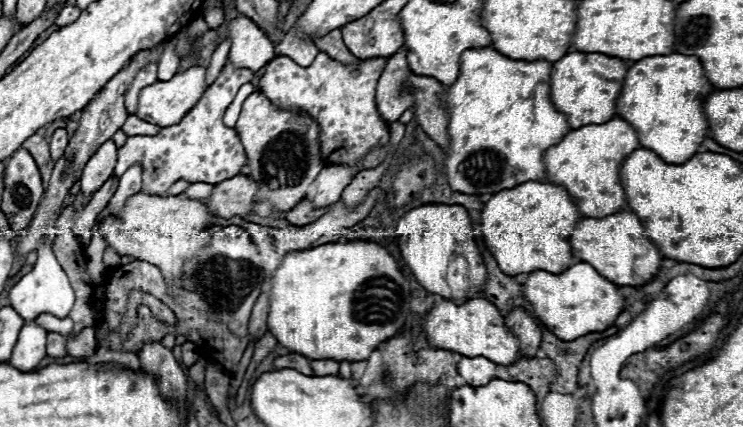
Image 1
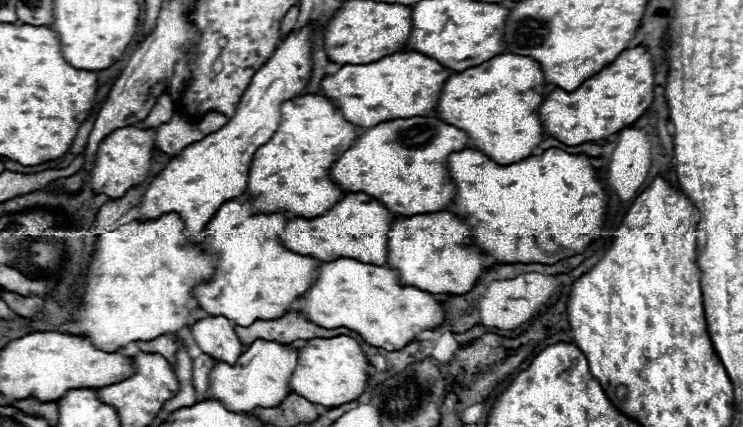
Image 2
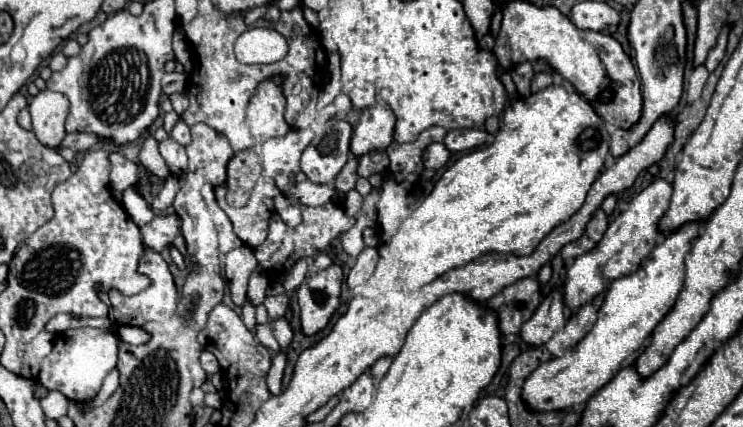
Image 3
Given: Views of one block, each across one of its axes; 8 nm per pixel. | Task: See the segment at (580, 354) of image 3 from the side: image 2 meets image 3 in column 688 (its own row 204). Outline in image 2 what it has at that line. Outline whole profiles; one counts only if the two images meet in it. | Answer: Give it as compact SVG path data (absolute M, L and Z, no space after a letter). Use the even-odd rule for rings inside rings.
M224 202L216 216L210 218L210 222L204 226L206 242L204 250L208 254L216 254L216 268L214 276L206 282L200 282L194 288L194 298L198 300L200 308L208 312L210 316L224 316L232 320L238 326L250 326L250 322L256 322L258 318L280 318L292 308L294 298L304 294L316 280L316 268L318 260L312 256L300 256L284 248L278 240L278 234L284 230L288 222L286 212L278 214L250 214L250 202Z

